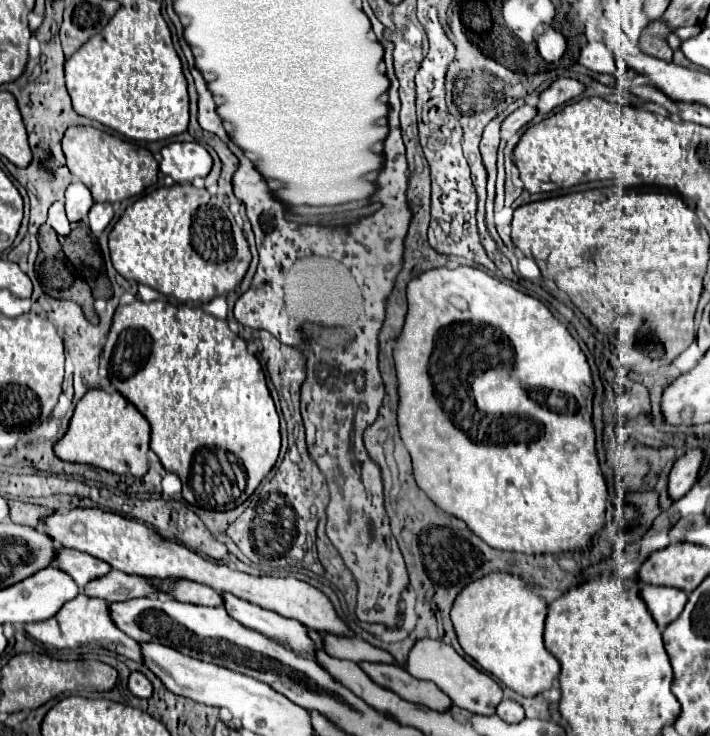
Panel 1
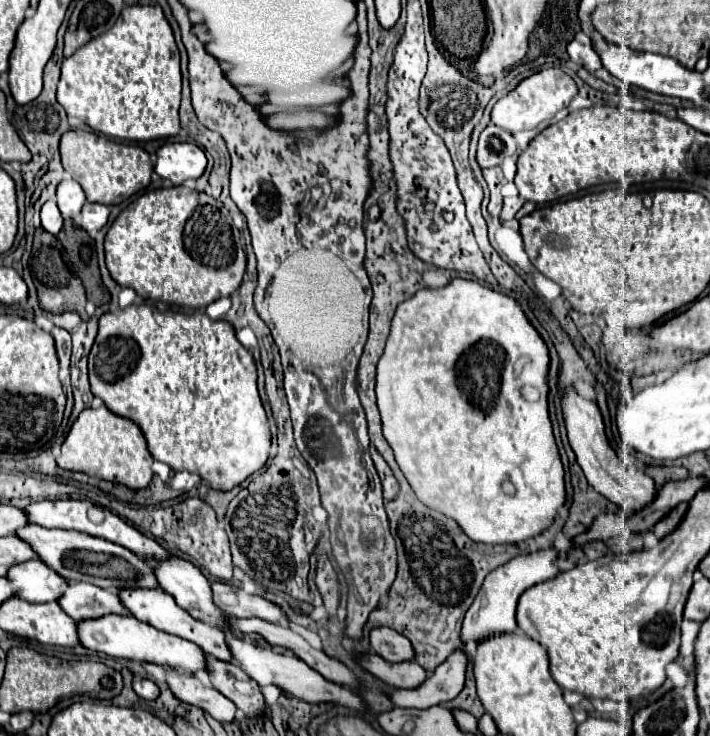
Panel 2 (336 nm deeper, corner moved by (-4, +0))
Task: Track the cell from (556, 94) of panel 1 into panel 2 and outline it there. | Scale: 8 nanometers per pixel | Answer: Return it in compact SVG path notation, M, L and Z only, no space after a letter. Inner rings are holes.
M548 68L548 70L542 70L542 72L522 80L516 90L512 90L504 98L500 98L492 108L492 122L500 128L506 128L512 134L516 134L520 130L532 130L542 120L552 118L558 110L566 108L576 94L578 94L576 82L566 72L562 72L560 68Z

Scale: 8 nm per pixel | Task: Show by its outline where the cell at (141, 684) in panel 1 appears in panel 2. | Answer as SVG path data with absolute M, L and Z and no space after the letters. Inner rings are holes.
M142 678L142 680L136 680L136 682L134 682L134 692L136 692L140 698L144 698L144 700L156 700L160 690L158 690L158 686L156 686L152 680Z

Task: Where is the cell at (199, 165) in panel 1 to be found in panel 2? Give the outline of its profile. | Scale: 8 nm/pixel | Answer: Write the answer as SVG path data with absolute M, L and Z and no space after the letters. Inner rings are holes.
M170 142L158 150L156 174L180 186L188 178L200 178L206 170L206 154L200 146L188 142Z

